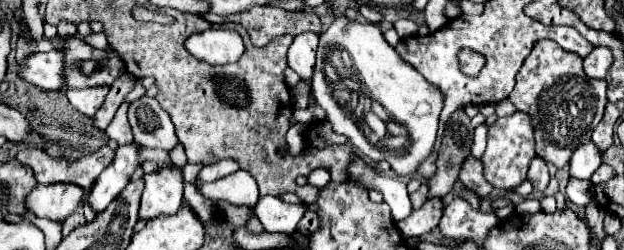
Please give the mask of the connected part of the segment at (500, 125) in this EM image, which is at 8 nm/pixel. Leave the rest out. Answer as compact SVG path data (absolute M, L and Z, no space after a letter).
M516 111L510 117L498 119L494 125L488 127L488 145L482 157L484 175L496 189L516 189L528 173L532 159L536 157L534 151L534 131L530 125L530 117L522 111Z

